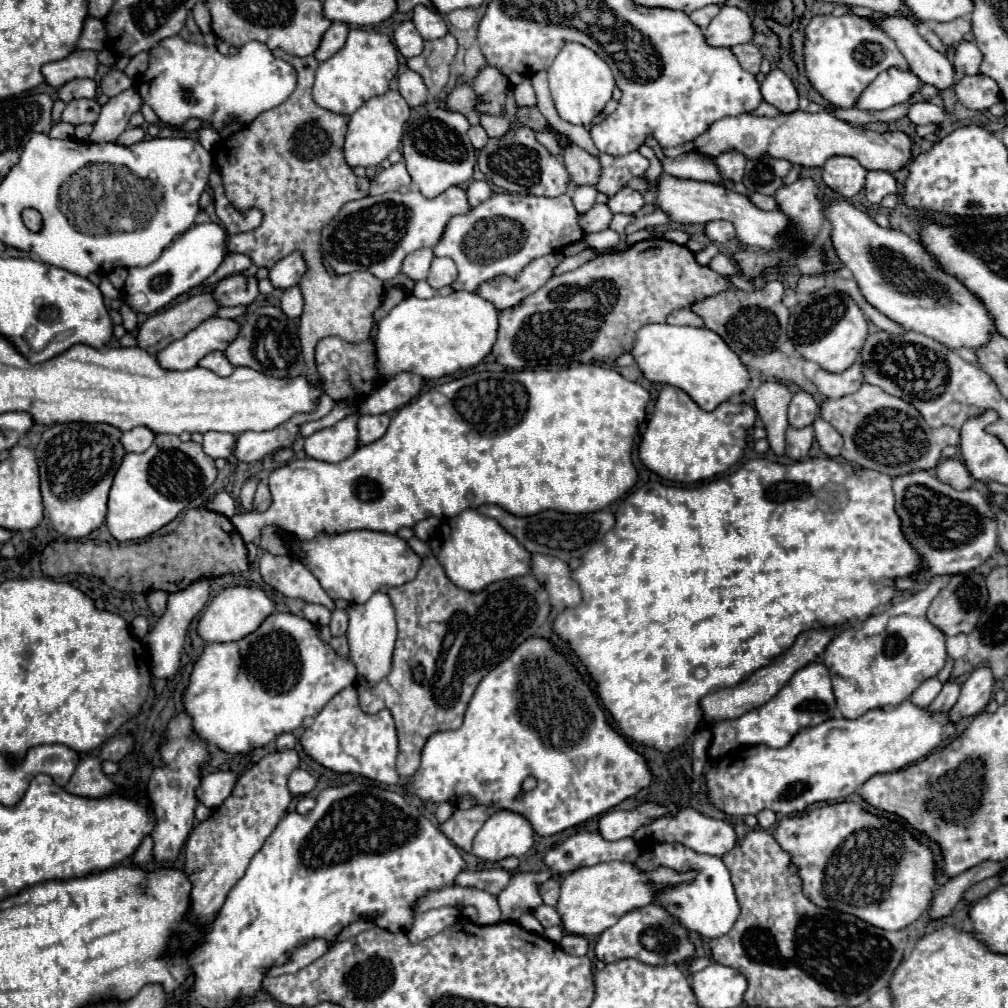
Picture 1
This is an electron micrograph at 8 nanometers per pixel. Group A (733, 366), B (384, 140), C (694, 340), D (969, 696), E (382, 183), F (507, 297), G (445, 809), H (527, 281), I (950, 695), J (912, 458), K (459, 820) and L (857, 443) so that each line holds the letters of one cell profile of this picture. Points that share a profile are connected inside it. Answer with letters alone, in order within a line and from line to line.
A C
B
D
E
F H
G
I
J L
K

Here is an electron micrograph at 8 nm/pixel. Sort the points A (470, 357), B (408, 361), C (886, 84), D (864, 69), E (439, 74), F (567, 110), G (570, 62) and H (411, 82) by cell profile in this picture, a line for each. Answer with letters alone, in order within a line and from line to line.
A B
C
D
E
F G
H

